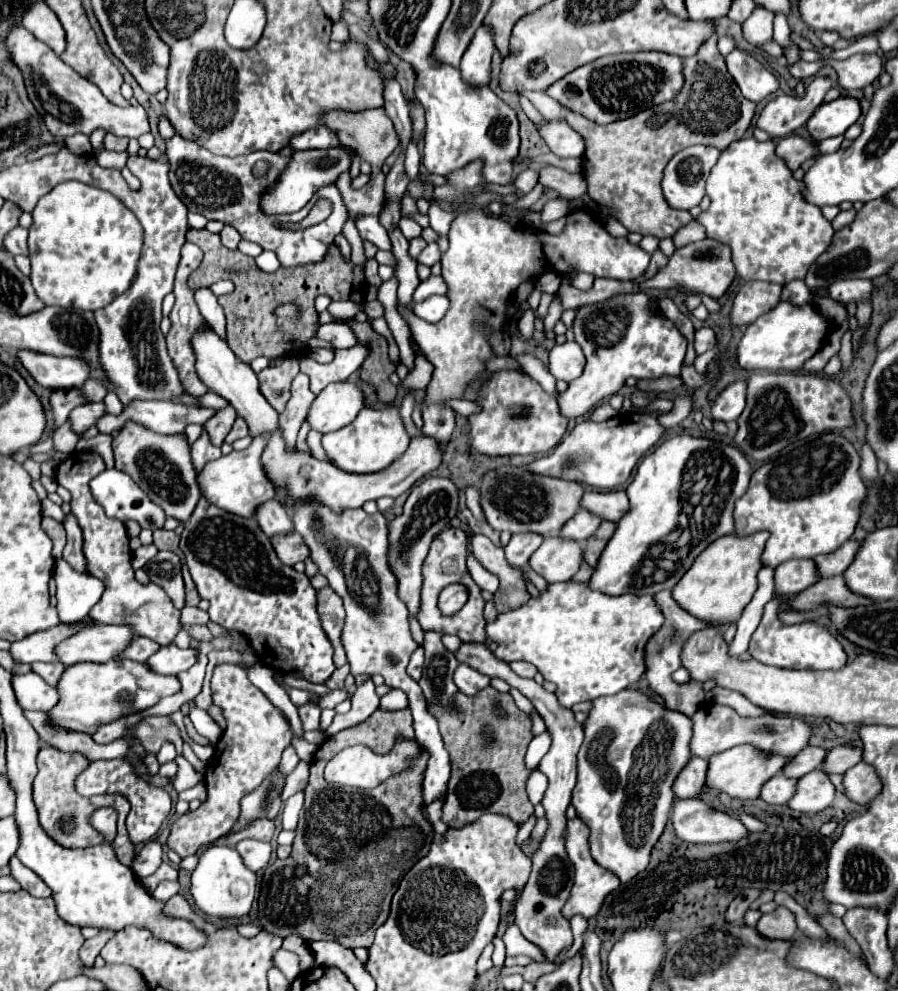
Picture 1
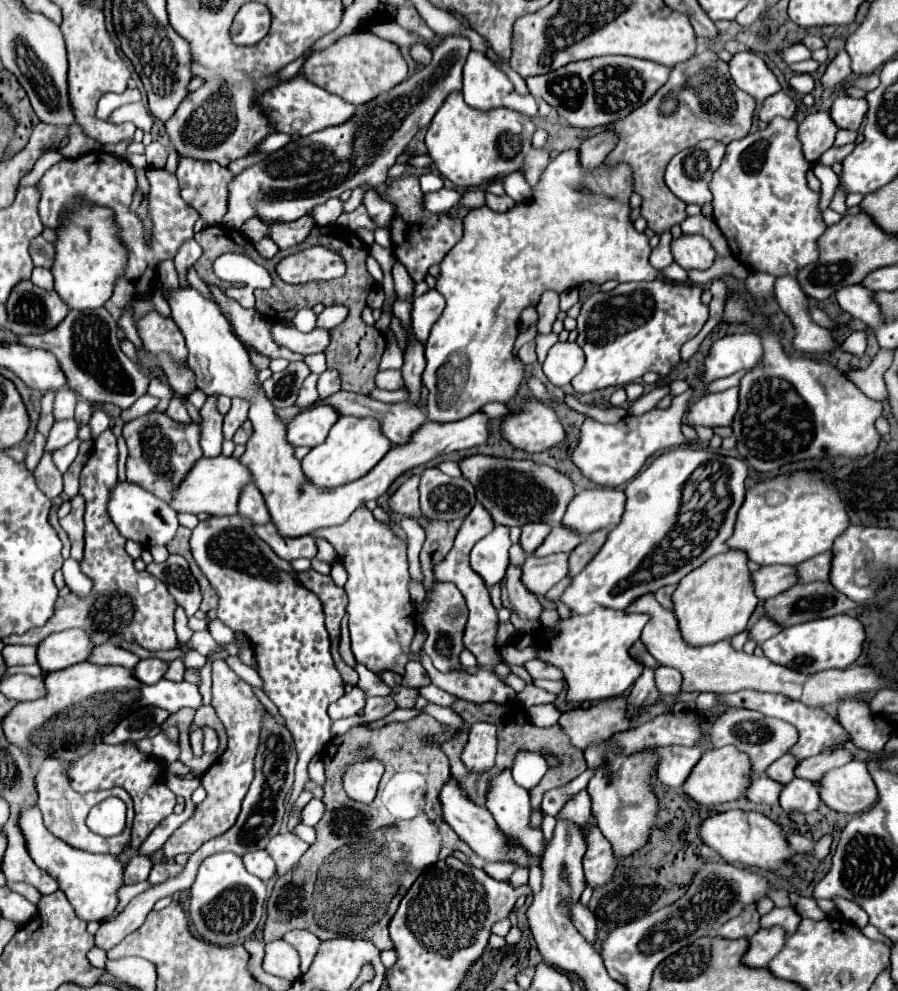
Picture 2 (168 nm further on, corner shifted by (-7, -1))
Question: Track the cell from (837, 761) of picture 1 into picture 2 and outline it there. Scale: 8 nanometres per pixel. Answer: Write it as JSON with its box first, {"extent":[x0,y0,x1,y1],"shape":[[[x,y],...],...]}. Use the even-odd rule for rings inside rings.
{"extent":[794,749,852,783],"shape":[[[830,749],[830,751],[822,751],[810,759],[802,759],[798,763],[798,767],[794,769],[794,775],[800,779],[808,779],[812,783],[816,783],[826,771],[840,767],[844,763],[848,763],[852,759],[848,749]]]}

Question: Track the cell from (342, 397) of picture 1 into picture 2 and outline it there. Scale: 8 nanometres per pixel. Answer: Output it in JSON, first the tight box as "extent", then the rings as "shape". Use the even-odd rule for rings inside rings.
{"extent":[286,405,338,447],"shape":[[[320,405],[302,411],[286,423],[286,439],[290,439],[294,447],[316,447],[326,439],[330,427],[336,423],[338,417],[338,411],[330,405]]]}

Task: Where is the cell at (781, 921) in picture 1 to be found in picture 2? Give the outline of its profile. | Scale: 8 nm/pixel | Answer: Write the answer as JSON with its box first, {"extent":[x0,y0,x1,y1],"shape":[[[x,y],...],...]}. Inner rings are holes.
{"extent":[742,927,786,969],"shape":[[[780,927],[772,929],[760,929],[756,935],[748,939],[748,951],[742,957],[742,965],[752,969],[762,969],[782,951],[786,943],[786,933]]]}

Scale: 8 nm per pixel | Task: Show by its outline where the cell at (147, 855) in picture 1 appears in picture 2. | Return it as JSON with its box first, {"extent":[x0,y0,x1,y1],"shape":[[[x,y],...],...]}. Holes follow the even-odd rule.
{"extent":[124,855,152,885],"shape":[[[142,855],[132,857],[124,869],[124,883],[130,885],[130,883],[146,881],[150,869],[152,869],[152,861],[148,857],[142,857]]]}

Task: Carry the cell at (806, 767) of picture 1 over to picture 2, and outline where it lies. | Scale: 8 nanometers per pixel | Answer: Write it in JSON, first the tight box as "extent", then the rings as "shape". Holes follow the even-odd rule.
{"extent":[766,755,798,785],"shape":[[[782,755],[782,759],[776,759],[768,769],[766,775],[770,779],[774,779],[776,783],[786,785],[790,779],[794,779],[794,767],[796,767],[798,759],[792,755]]]}

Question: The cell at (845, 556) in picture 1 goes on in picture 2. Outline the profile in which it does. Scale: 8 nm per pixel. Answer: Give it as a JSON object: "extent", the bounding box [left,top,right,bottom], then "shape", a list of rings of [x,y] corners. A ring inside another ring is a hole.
{"extent":[796,551,832,583],"shape":[[[826,551],[826,553],[822,553],[822,555],[816,555],[814,559],[808,559],[806,563],[800,563],[800,565],[796,567],[800,583],[828,581],[830,561],[832,561],[832,553],[830,553],[830,551]]]}

